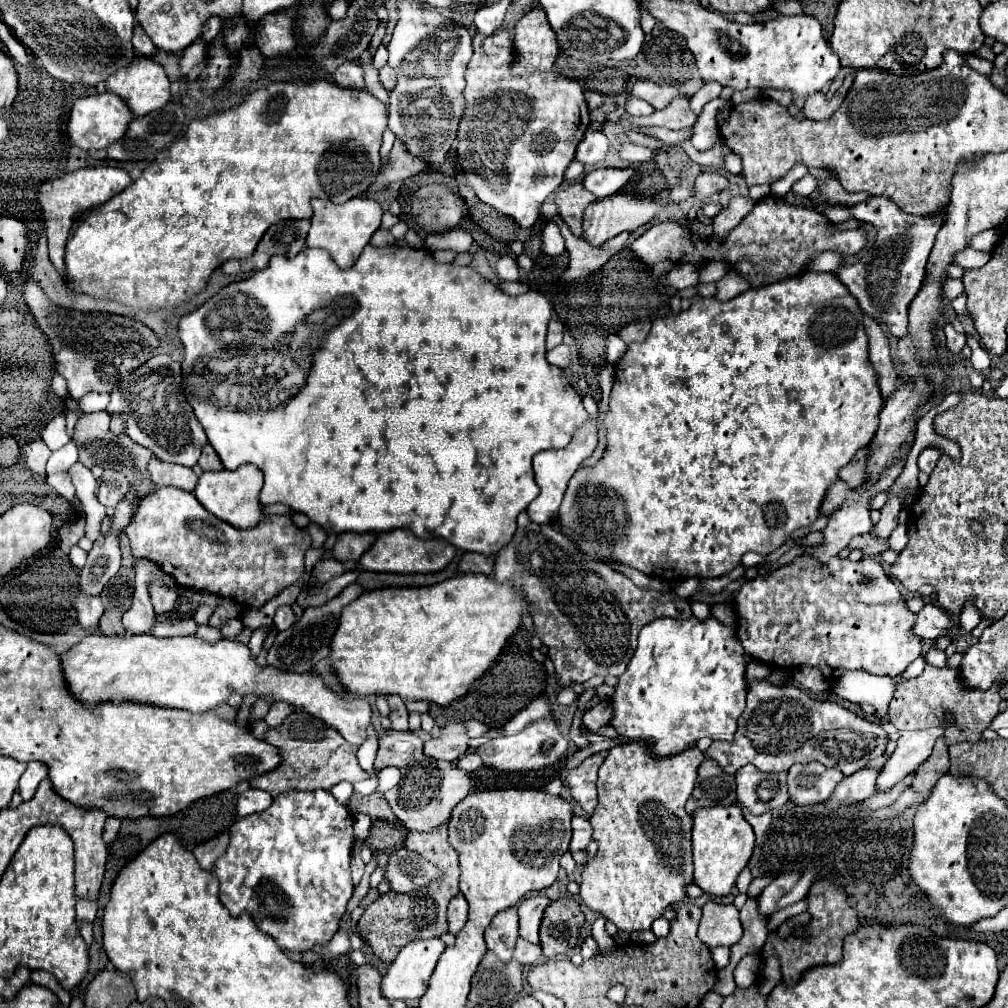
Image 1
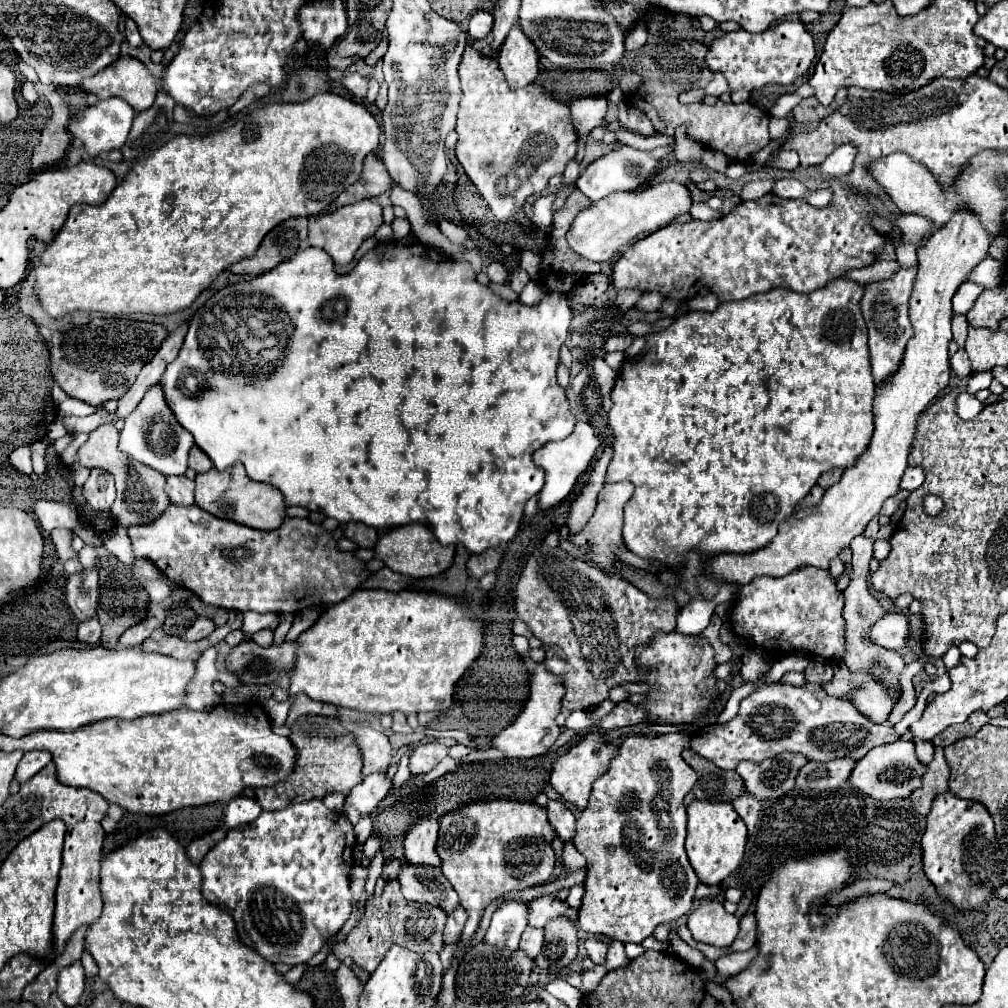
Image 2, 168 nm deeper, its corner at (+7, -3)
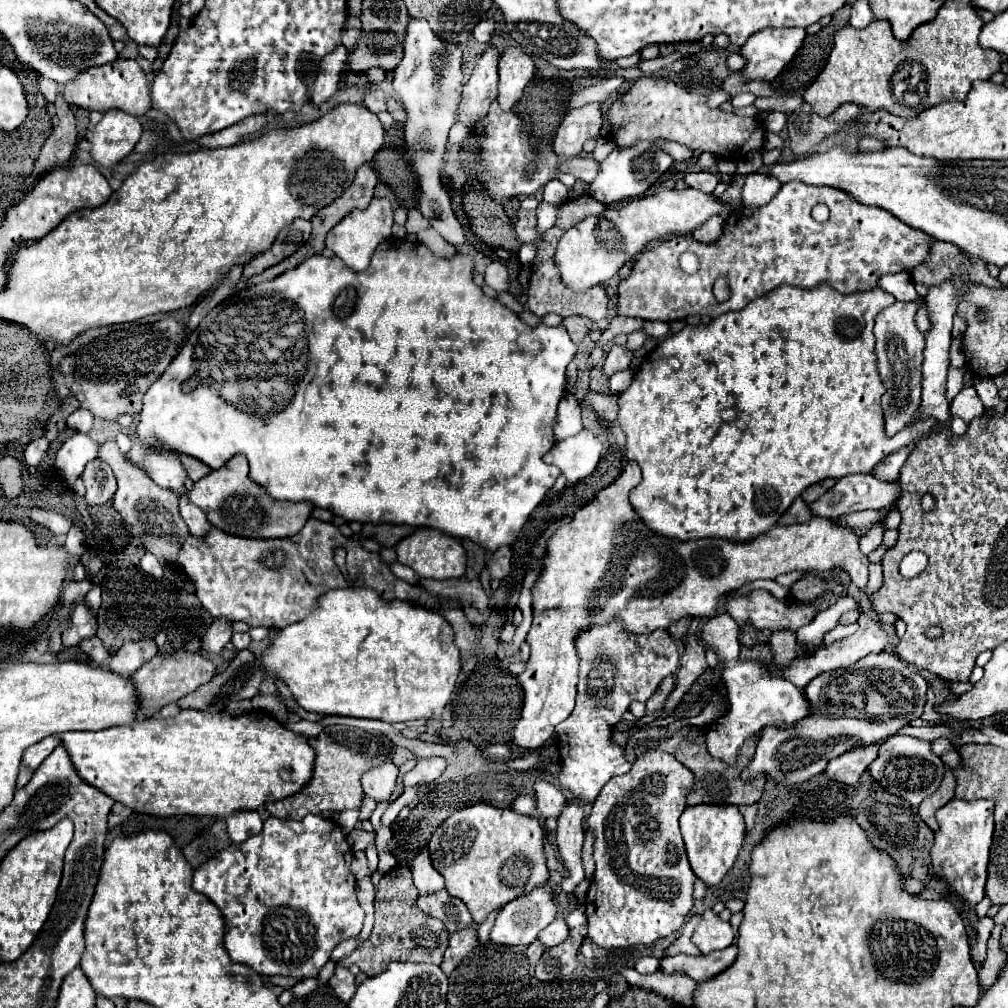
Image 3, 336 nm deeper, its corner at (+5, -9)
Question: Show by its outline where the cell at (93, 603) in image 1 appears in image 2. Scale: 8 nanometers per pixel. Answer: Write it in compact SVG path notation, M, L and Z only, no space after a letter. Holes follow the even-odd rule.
M90 618L78 626L78 640L86 644L98 644L102 636L102 626L98 618Z

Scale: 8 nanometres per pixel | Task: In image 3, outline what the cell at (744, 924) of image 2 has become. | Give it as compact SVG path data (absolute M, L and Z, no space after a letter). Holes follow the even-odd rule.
M732 944L724 950L716 950L710 952L708 956L670 956L670 958L662 958L662 970L666 972L684 972L690 978L694 978L696 982L702 980L710 980L714 976L718 976L720 972L728 970L738 956L738 946Z

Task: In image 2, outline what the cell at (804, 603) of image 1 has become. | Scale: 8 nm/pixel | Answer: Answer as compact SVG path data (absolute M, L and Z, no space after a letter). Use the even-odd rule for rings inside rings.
M802 568L782 578L760 576L760 578L754 578L750 584L740 586L738 600L734 602L734 612L730 614L730 620L738 636L746 638L754 646L760 646L774 660L780 658L788 650L800 650L800 648L810 650L812 656L822 654L832 660L832 658L842 658L844 654L842 608L844 608L844 596L836 590L836 582L830 576L830 572L820 570L820 568Z

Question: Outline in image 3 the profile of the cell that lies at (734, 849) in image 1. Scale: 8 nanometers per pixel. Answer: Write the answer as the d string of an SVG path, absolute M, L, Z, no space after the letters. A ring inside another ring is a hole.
M686 806L684 814L680 816L680 830L694 874L706 886L718 886L726 872L734 866L744 844L746 824L738 806Z

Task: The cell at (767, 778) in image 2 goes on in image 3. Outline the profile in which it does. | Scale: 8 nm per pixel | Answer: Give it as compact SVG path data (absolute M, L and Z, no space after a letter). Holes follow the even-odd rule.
M892 652L872 654L872 656L866 656L864 660L858 660L856 664L848 668L836 668L836 670L824 672L816 676L804 688L808 700L812 700L814 718L804 720L804 724L800 724L800 732L776 732L774 728L768 728L768 732L764 732L760 744L756 746L756 754L752 756L748 766L742 770L740 780L744 780L746 784L752 784L756 778L764 776L764 778L772 778L780 786L798 786L810 780L812 776L820 774L832 758L848 752L848 740L852 740L852 736L864 742L884 740L892 736L898 728L920 718L926 704L926 688L928 688L926 678L916 668L904 664L904 660L900 660Z

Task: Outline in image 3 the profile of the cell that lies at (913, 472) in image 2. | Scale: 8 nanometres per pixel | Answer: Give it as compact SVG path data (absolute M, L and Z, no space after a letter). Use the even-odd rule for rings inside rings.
M852 474L840 478L822 498L810 504L814 516L838 518L842 514L868 510L868 508L890 508L902 496L900 482L880 482L872 474Z

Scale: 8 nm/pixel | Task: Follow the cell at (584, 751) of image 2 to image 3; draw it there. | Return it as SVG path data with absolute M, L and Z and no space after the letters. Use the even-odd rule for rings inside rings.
M618 618L608 624L590 626L582 632L578 632L578 636L574 640L576 640L574 642L576 652L580 656L578 696L576 696L576 706L574 706L572 714L562 724L556 726L556 734L560 738L560 772L554 774L554 780L562 788L566 788L574 798L580 798L582 802L594 802L610 778L614 778L618 774L626 774L632 767L632 764L626 760L624 748L620 748L618 744L614 744L610 740L612 726L620 722L622 714L628 710L628 704L632 700L646 702L654 694L658 684L666 676L670 676L678 670L680 654L678 654L678 648L674 644L672 636L666 630L658 628L650 634L632 634L632 632L624 630L624 626L620 624Z

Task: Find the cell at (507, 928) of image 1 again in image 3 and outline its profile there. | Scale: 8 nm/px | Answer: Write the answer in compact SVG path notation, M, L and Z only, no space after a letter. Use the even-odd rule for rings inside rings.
M550 884L534 888L530 894L508 902L490 932L494 944L532 944L540 930L556 918L554 890ZM534 916L534 918L532 918Z

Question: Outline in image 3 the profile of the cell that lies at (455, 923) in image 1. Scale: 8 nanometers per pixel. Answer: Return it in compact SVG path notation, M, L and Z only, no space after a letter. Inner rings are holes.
M466 928L466 930L450 934L450 944L448 944L446 952L444 952L444 960L442 960L440 968L446 974L450 974L456 968L456 964L474 948L476 942L478 942L476 928Z

